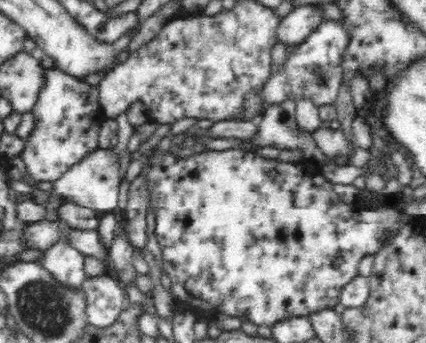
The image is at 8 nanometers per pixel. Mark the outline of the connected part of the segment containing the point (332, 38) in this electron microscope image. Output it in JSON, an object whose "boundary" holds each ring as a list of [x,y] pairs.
{"boundary":[[[328,20],[321,23],[317,31],[313,31],[305,42],[296,45],[283,67],[275,69],[275,75],[269,79],[269,83],[261,91],[263,102],[265,102],[263,109],[270,103],[283,101],[285,98],[293,98],[297,101],[301,96],[311,98],[318,108],[334,104],[343,78],[341,65],[345,61],[345,51],[350,43],[351,34],[343,22]]]}

